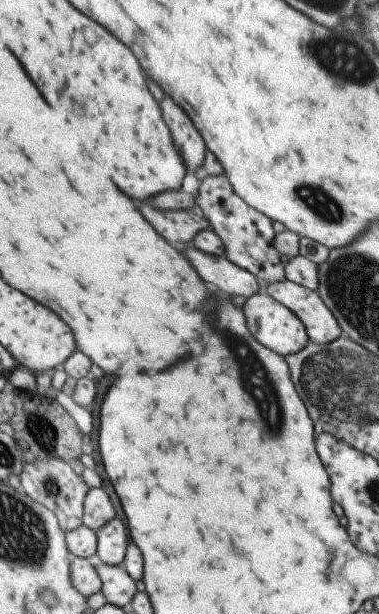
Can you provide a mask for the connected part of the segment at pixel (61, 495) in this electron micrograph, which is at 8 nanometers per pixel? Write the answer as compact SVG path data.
M49 458L24 463L23 470L18 476L21 482L21 490L27 493L35 502L47 506L51 512L54 512L58 518L59 526L61 526L65 533L83 525L84 502L89 492L89 486L85 484L82 474L77 474L65 460Z

